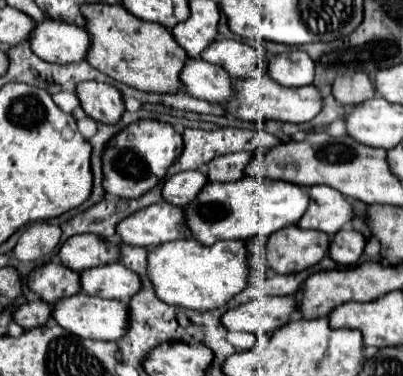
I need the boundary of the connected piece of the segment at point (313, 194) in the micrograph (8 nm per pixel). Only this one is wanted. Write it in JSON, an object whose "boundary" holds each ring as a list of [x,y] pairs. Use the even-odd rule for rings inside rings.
{"boundary":[[[314,185],[308,187],[308,197],[310,207],[306,209],[306,215],[302,215],[302,219],[298,221],[298,227],[334,235],[350,223],[352,207],[340,191],[334,191],[326,185]]]}

